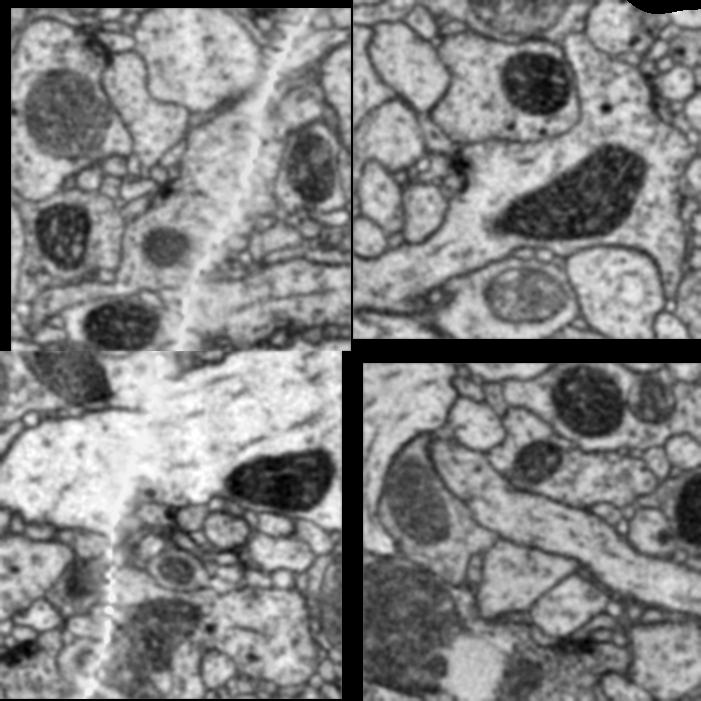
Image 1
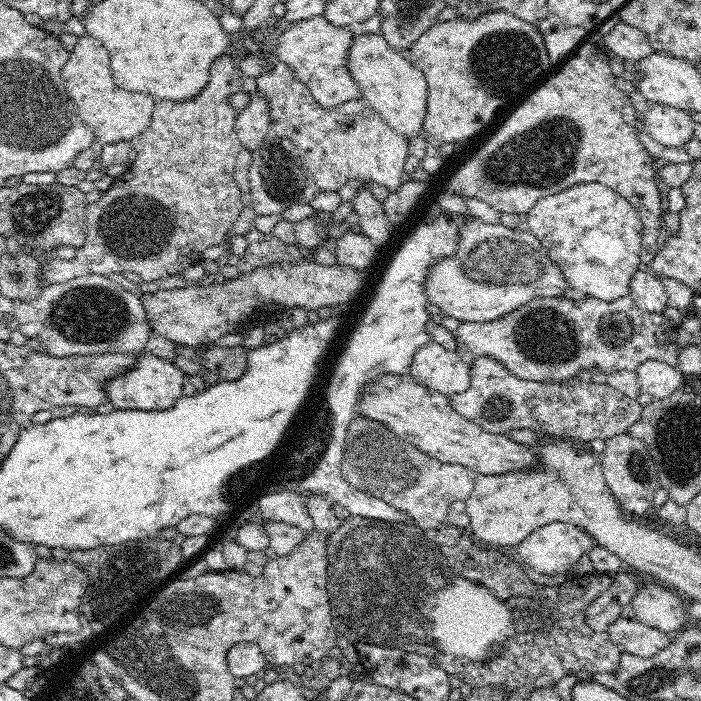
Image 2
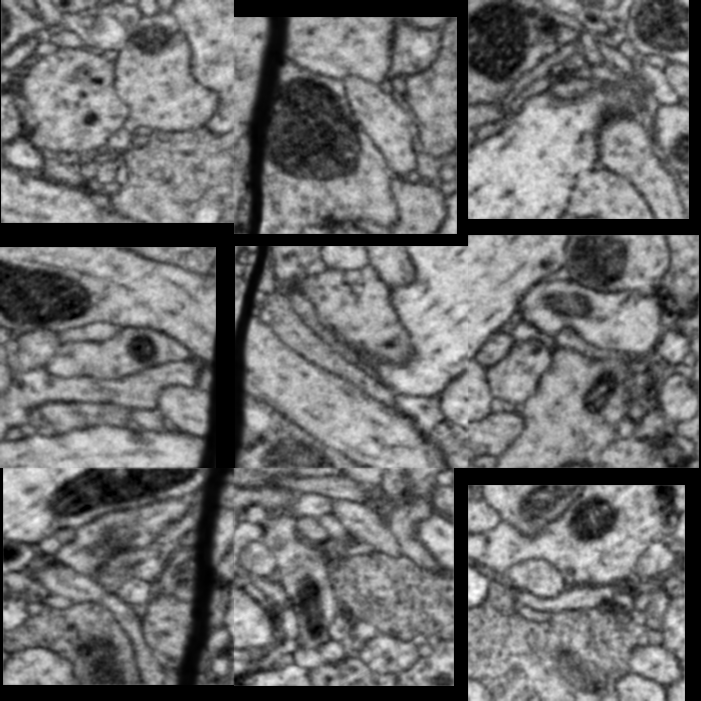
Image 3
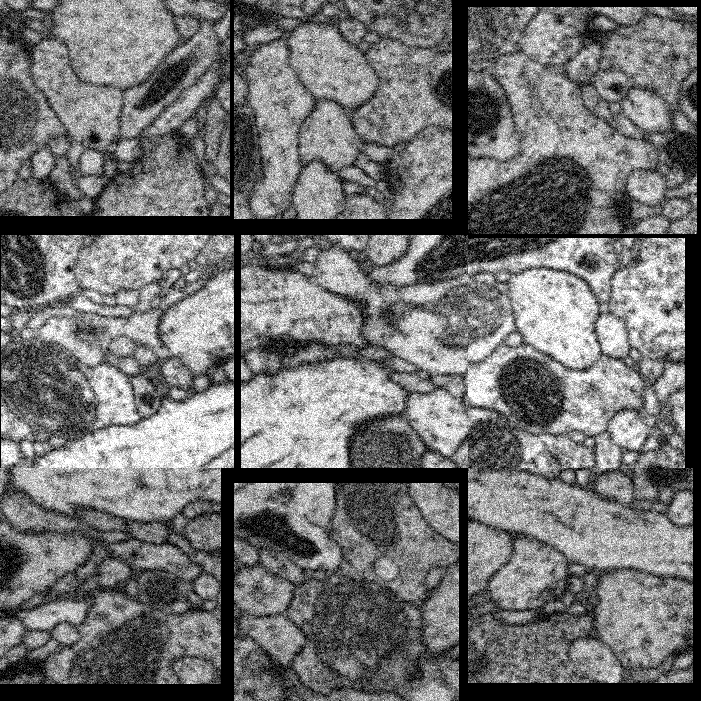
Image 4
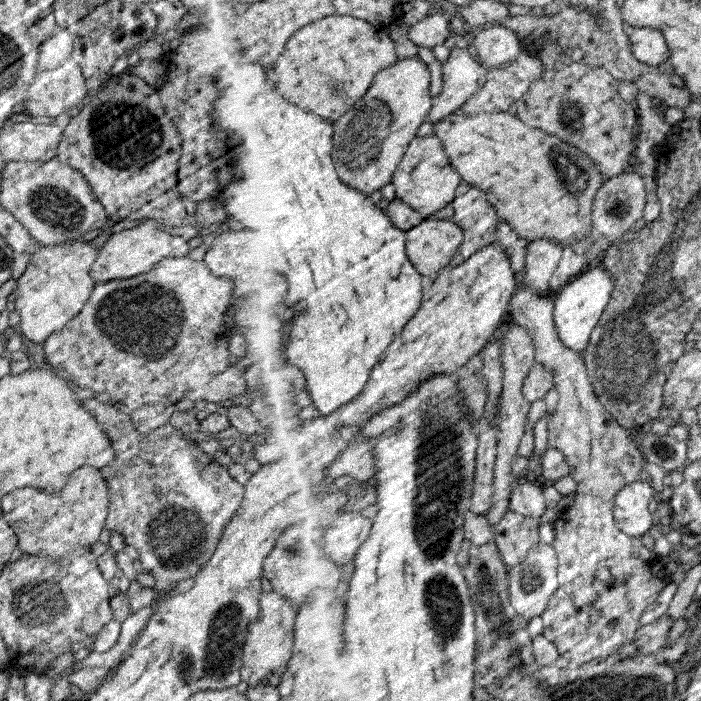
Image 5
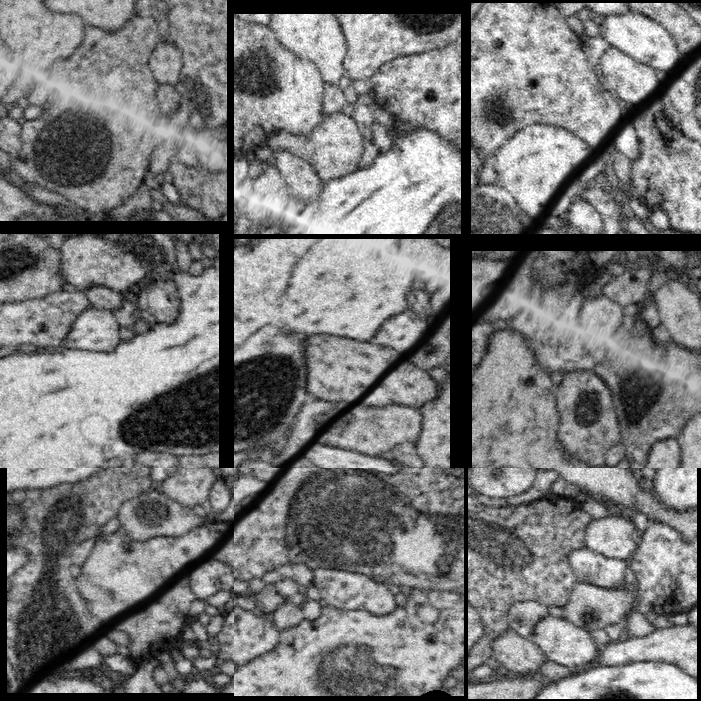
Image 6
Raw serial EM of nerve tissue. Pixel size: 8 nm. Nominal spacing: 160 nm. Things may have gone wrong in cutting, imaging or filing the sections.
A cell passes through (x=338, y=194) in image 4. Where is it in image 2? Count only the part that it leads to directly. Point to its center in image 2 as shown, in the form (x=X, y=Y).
(x=373, y=223)

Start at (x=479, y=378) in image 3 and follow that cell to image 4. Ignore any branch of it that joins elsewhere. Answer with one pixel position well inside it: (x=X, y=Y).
(x=444, y=423)

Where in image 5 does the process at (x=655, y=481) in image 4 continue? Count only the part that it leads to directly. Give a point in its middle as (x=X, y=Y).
(x=572, y=27)

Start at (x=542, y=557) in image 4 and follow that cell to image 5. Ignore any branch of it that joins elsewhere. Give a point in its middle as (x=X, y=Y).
(x=621, y=201)

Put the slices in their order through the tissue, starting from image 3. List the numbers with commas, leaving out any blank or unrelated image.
3, 5, 6, 2, 1, 4

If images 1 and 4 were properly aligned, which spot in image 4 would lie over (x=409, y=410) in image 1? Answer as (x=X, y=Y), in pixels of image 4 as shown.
(x=378, y=415)

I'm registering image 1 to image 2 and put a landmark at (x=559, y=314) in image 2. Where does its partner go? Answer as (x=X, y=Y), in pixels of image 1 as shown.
(x=601, y=383)

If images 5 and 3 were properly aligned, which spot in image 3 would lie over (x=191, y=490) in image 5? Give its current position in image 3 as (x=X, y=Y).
(x=205, y=198)

